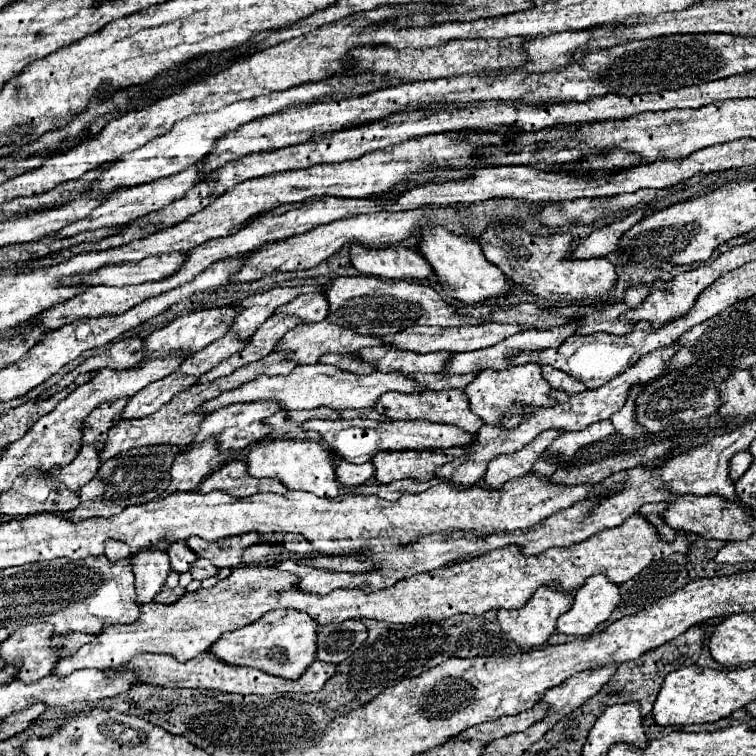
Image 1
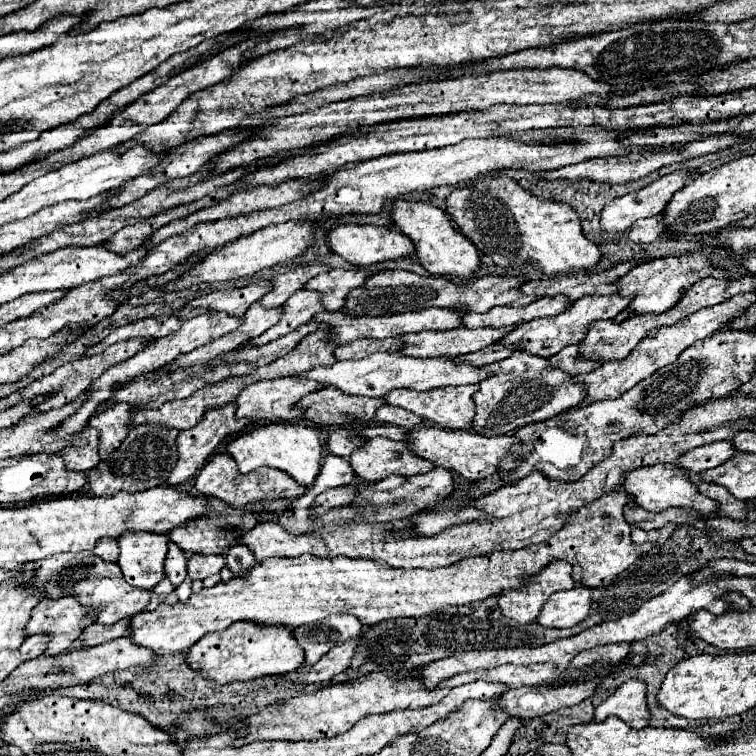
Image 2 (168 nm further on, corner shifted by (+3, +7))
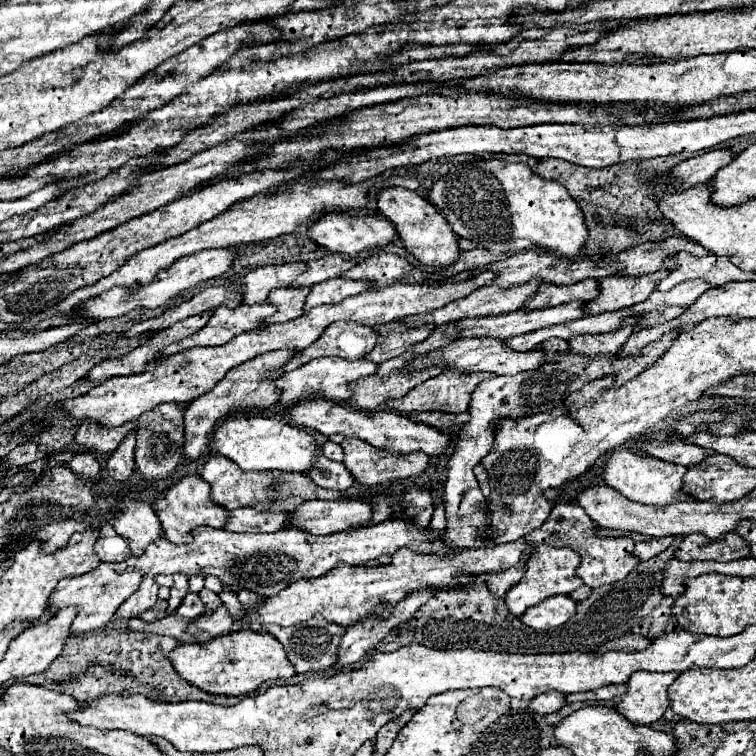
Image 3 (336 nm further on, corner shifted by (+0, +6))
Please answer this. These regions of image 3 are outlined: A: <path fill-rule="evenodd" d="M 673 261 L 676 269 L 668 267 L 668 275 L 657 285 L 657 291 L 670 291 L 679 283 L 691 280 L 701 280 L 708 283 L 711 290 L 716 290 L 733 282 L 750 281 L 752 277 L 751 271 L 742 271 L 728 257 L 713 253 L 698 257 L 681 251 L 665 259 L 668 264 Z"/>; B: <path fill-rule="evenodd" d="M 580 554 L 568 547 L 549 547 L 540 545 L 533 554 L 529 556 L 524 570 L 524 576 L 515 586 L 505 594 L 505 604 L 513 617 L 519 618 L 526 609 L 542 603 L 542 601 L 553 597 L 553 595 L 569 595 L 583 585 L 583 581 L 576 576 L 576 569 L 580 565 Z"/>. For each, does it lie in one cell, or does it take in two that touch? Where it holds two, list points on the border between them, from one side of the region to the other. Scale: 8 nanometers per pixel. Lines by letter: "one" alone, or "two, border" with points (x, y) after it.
A: one
B: one

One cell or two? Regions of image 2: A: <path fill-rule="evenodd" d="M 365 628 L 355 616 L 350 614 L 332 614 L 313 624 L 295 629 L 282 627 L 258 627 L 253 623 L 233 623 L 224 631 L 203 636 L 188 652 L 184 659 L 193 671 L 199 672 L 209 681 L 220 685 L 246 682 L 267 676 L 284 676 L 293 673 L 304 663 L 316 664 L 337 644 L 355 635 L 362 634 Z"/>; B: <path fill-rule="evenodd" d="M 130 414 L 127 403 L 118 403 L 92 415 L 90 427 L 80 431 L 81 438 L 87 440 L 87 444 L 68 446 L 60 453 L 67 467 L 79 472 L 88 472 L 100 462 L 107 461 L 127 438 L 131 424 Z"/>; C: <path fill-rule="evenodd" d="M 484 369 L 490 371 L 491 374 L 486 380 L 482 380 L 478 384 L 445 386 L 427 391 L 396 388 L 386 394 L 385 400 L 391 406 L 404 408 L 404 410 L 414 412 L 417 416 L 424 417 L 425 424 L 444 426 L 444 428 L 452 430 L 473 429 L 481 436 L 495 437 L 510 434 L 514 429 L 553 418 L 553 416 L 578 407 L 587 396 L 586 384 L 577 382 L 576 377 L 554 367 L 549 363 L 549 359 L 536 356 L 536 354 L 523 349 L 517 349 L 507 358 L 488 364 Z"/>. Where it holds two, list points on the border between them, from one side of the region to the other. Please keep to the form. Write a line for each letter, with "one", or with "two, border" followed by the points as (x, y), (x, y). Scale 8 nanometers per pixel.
A: two, border (291, 630), (292, 638), (301, 649), (304, 662)
B: two, border (90, 427), (95, 427), (99, 431), (99, 456), (102, 460)
C: two, border (478, 383), (478, 387), (471, 397), (475, 412), (469, 425), (470, 428)

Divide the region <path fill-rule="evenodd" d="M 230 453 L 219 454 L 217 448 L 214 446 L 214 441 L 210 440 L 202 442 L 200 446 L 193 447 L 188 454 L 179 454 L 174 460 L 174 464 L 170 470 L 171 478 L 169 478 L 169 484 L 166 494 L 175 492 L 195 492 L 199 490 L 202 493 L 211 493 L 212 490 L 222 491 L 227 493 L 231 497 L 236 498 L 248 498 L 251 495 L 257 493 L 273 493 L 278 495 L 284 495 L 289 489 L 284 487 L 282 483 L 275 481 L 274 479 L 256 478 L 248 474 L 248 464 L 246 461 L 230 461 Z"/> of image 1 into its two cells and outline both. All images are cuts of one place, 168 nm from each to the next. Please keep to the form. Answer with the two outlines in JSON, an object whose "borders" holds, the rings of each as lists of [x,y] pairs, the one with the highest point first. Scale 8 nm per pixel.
{"borders":[[[[214,441],[202,442],[188,454],[179,454],[170,470],[171,478],[166,494],[195,492],[204,479],[230,462],[230,453],[219,454]]],[[[230,461],[201,482],[199,492],[222,491],[231,497],[248,498],[257,493],[284,495],[289,489],[274,479],[256,478],[248,474],[246,461]]]]}

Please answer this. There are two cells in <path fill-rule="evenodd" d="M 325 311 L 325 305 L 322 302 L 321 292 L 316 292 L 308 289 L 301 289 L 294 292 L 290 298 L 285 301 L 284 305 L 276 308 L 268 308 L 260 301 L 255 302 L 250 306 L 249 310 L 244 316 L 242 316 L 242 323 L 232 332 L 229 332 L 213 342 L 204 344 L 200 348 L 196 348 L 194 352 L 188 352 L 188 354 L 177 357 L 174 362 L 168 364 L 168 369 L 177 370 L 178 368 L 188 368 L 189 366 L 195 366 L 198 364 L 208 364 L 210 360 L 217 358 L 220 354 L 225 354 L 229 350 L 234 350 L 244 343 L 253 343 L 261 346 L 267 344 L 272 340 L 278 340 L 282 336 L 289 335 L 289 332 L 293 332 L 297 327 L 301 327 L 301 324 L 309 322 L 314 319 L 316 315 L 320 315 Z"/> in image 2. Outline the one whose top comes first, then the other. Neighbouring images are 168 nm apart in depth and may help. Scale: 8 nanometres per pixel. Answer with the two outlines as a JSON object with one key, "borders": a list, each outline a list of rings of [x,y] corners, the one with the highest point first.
{"borders":[[[[301,289],[294,292],[285,301],[281,320],[278,321],[278,324],[274,324],[272,328],[262,332],[261,336],[252,338],[248,343],[261,346],[272,340],[278,340],[282,336],[289,335],[289,332],[293,332],[297,327],[301,327],[301,324],[309,322],[309,320],[314,319],[316,315],[320,315],[324,311],[325,305],[322,302],[321,292]]],[[[260,301],[250,306],[249,310],[242,316],[242,323],[232,332],[229,332],[213,342],[196,348],[194,352],[177,357],[174,362],[168,364],[168,369],[188,368],[198,364],[208,364],[210,360],[234,350],[244,343],[261,336],[262,332],[272,328],[281,320],[284,305],[276,308],[268,308]]]]}

